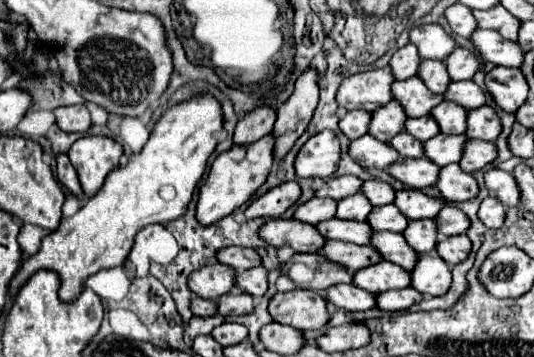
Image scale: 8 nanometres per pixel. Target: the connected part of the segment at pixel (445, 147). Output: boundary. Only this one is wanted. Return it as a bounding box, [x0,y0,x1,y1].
[424,134,466,166]

